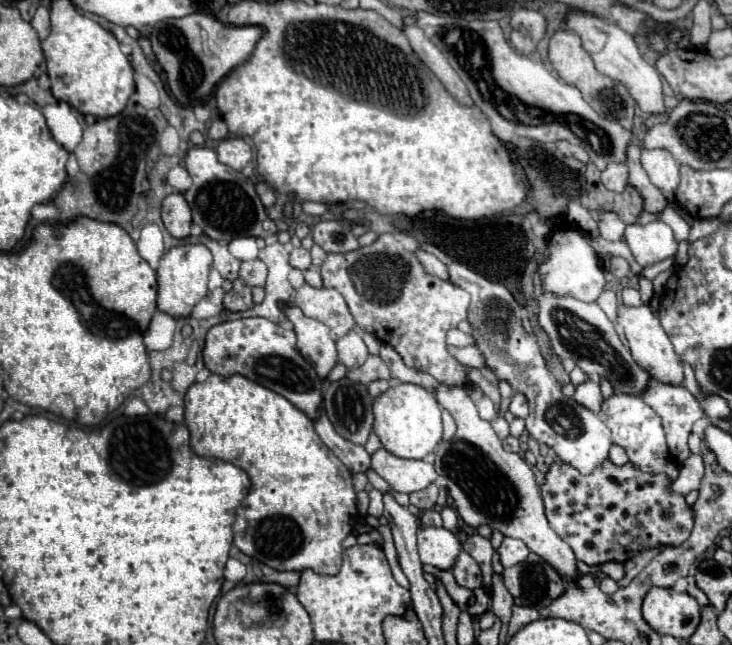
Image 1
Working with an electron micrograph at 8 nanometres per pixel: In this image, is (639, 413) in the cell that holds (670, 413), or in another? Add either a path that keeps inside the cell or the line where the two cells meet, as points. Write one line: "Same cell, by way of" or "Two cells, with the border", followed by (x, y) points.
Two cells, with the border (641, 397), (648, 406), (652, 407), (652, 410), (656, 411), (656, 414), (660, 415), (669, 455), (679, 463)

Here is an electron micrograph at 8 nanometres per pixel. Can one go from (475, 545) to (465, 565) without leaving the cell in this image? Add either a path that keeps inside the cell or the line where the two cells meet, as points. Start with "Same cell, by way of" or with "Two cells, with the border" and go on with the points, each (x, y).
Two cells, with the border (463, 551), (466, 551), (478, 562), (483, 574), (484, 584), (491, 589)

